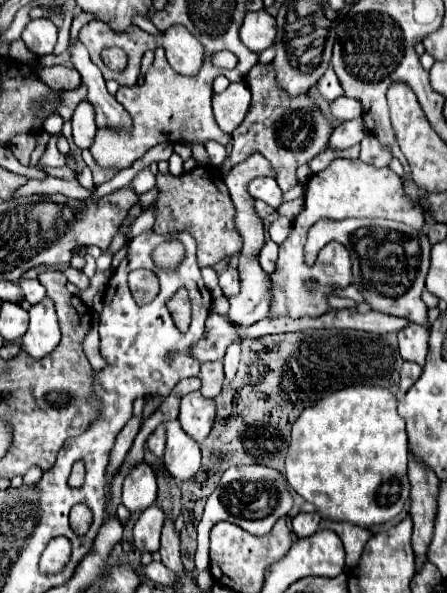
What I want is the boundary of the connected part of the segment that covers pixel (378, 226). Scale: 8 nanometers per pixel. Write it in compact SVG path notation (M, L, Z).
M320 219L308 229L304 250L308 265L313 265L319 251L330 241L346 245L352 255L354 283L362 293L364 301L380 313L404 317L412 323L424 325L430 329L428 307L420 299L424 291L424 279L430 265L430 243L422 231L416 231L404 223L386 221L386 219Z

